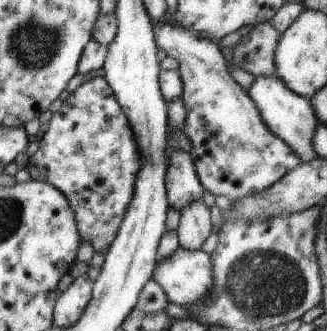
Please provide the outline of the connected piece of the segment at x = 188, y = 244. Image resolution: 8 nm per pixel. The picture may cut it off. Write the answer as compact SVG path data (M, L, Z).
M192 201L186 204L180 212L178 228L179 247L186 250L200 250L204 241L215 232L210 224L209 210L201 201Z

